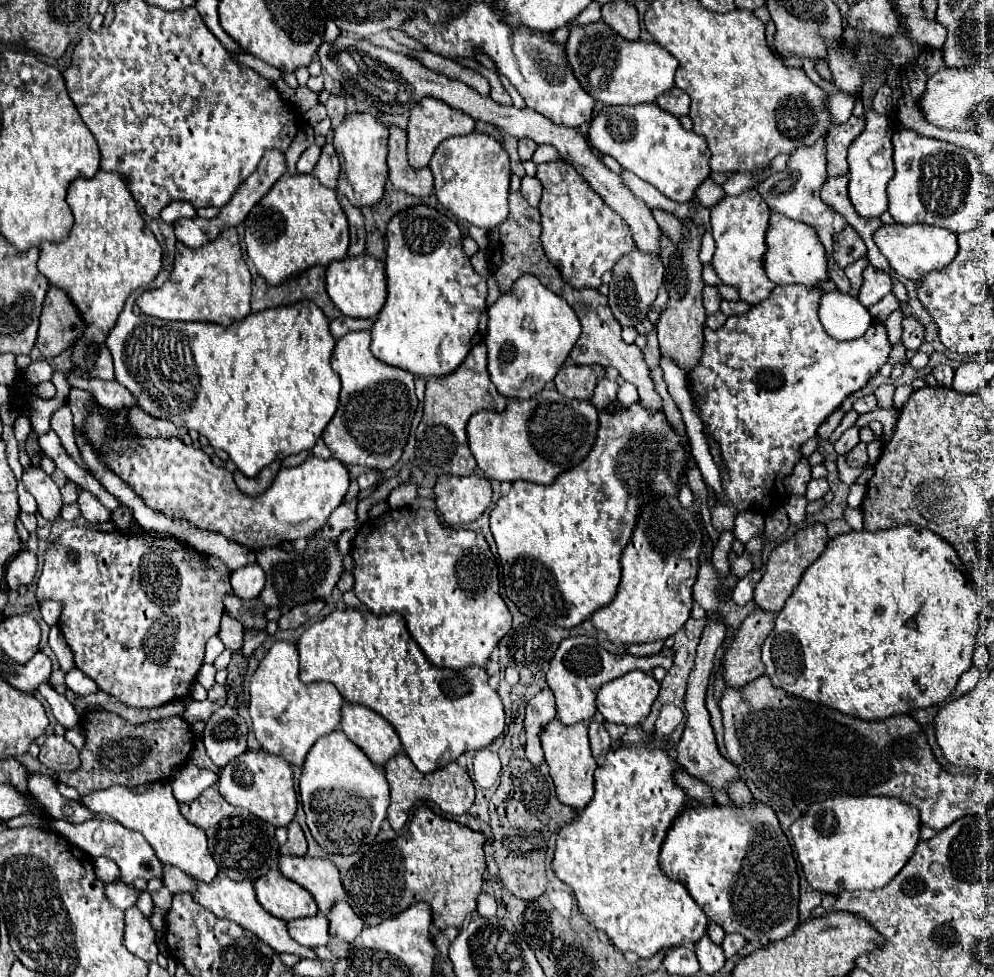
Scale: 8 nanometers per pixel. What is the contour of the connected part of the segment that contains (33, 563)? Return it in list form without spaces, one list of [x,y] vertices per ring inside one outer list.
[[[21,550],[19,556],[15,556],[5,572],[7,586],[11,590],[19,590],[19,586],[29,586],[33,582],[33,576],[37,572],[37,558],[29,550]]]

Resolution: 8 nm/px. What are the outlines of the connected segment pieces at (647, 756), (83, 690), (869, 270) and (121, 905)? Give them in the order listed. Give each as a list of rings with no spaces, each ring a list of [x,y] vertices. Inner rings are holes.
[[[647,734],[647,738],[637,744],[623,742],[619,748],[609,750],[605,764],[595,770],[595,794],[591,802],[579,812],[577,820],[565,824],[557,836],[553,870],[559,880],[573,888],[579,910],[611,938],[613,946],[621,952],[633,952],[639,958],[653,958],[659,950],[675,948],[683,942],[695,944],[707,934],[709,926],[705,912],[689,896],[687,888],[667,878],[659,868],[663,838],[677,816],[687,808],[687,794],[675,782],[679,770],[681,766],[671,756],[665,736]]]
[[[79,668],[69,670],[65,682],[67,682],[67,686],[69,686],[75,694],[81,694],[81,696],[89,696],[89,694],[93,694],[93,692],[99,692],[97,682],[93,682],[89,676],[85,676]]]
[[[871,264],[865,268],[863,278],[865,280],[863,280],[863,286],[861,286],[857,298],[865,308],[877,304],[883,296],[887,296],[893,290],[893,278],[887,272],[873,268]]]
[[[113,882],[113,884],[107,884],[105,886],[105,896],[107,896],[107,900],[111,904],[115,904],[115,908],[125,910],[125,908],[131,908],[135,904],[137,890],[131,890],[123,882]]]

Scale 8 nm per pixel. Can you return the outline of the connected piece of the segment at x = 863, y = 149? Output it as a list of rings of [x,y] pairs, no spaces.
[[[865,112],[867,126],[849,148],[849,200],[863,218],[881,218],[887,212],[887,184],[893,178],[891,162],[891,120],[877,112]]]

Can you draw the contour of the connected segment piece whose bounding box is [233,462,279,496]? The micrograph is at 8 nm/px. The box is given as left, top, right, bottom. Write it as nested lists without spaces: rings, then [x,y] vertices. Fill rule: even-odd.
[[[279,462],[263,468],[255,478],[247,478],[237,470],[233,472],[233,478],[235,478],[235,484],[241,492],[245,492],[249,496],[261,496],[269,488],[269,484],[275,480],[277,472],[279,472]]]

